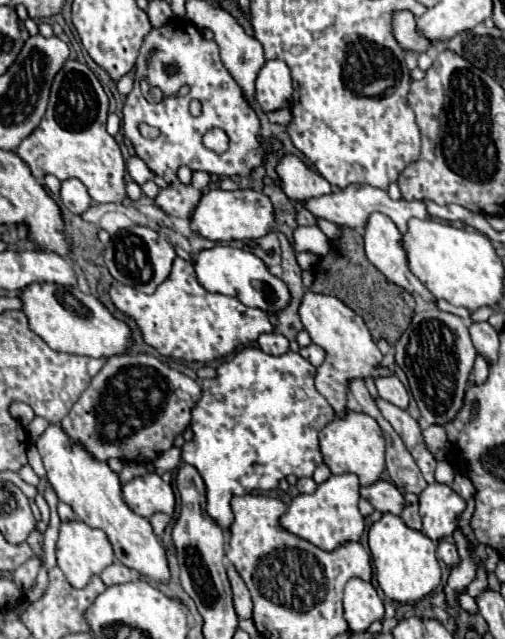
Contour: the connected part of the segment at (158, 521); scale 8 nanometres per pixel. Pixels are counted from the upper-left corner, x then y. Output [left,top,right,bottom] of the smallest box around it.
[150,514,172,536]

